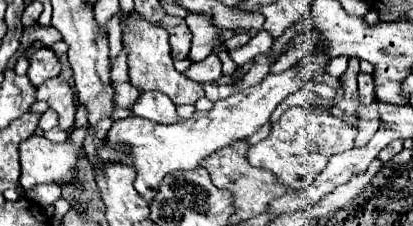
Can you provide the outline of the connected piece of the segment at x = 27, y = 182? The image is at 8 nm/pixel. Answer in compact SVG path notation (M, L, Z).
M79 128L71 134L71 140L63 142L63 144L53 144L45 136L29 136L19 148L21 150L19 184L25 190L31 190L37 184L49 184L49 182L55 182L61 188L67 186L67 184L75 184L75 180L77 180L77 160L79 160L79 150L81 150L81 144L85 140L85 134L87 134L87 130Z

